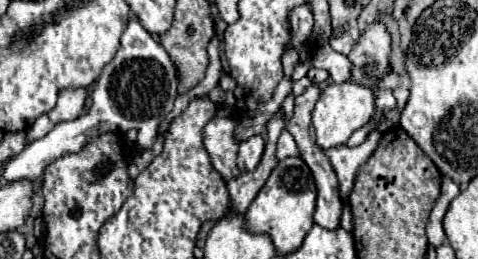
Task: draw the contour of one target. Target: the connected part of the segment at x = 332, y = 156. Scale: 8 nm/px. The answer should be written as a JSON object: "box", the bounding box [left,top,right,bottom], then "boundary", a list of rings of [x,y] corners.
{"box":[325,132,383,200],"boundary":[[[371,132],[371,136],[363,144],[359,144],[357,148],[339,146],[339,148],[329,148],[325,152],[329,162],[333,164],[333,170],[335,170],[337,178],[339,178],[339,190],[341,190],[341,198],[343,200],[349,198],[359,166],[369,160],[369,156],[377,148],[381,136],[383,136],[381,132]]]}

